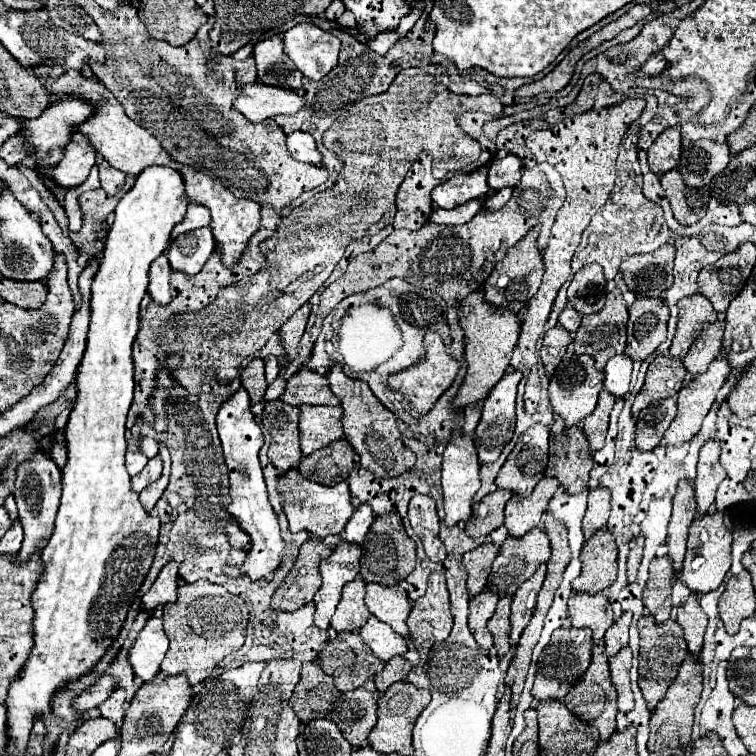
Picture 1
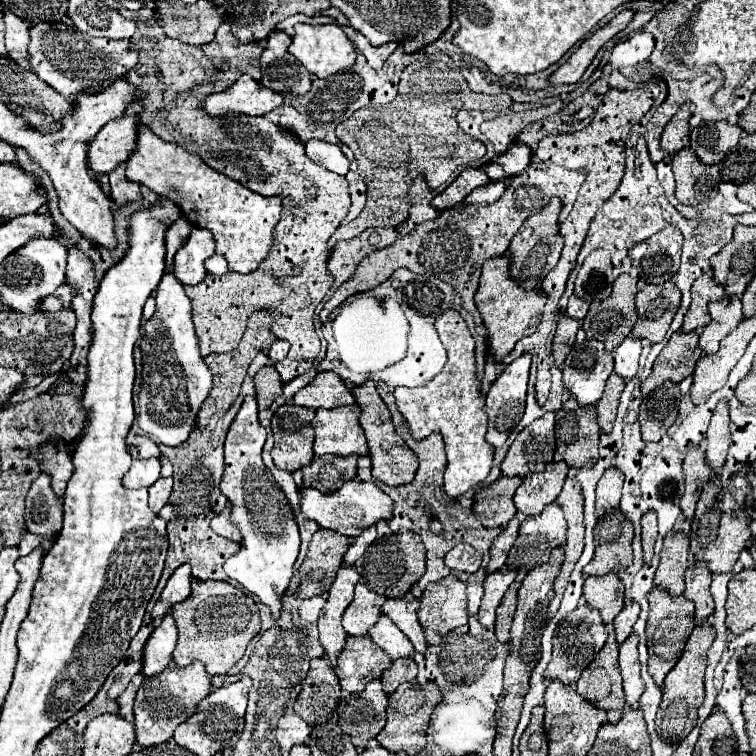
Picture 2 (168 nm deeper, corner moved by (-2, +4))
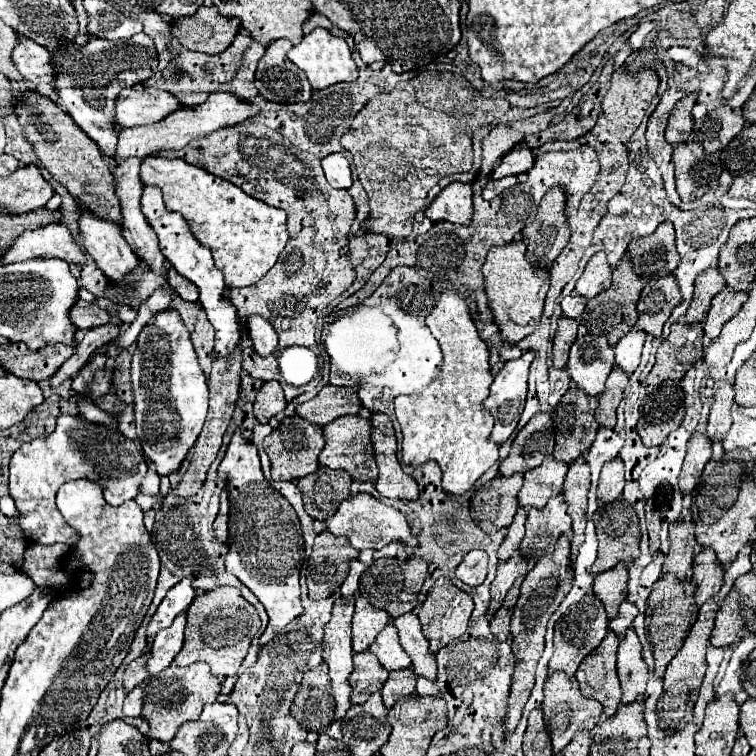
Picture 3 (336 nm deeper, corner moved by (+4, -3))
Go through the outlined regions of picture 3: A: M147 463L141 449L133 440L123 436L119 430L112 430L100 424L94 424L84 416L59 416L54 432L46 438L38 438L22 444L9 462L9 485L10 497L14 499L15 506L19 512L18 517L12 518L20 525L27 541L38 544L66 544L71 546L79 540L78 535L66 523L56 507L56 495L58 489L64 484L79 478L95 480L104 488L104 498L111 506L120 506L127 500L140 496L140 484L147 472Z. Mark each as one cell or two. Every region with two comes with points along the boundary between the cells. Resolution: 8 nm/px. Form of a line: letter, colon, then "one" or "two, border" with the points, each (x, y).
A: one

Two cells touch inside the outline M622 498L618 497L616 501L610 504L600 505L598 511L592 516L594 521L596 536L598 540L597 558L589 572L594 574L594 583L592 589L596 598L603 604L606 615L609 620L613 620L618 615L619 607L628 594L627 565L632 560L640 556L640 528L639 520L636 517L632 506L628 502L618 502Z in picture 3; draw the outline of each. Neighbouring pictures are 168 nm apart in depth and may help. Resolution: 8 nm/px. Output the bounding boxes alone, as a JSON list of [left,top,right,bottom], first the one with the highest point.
[[589,497,640,575],[593,563,628,620]]

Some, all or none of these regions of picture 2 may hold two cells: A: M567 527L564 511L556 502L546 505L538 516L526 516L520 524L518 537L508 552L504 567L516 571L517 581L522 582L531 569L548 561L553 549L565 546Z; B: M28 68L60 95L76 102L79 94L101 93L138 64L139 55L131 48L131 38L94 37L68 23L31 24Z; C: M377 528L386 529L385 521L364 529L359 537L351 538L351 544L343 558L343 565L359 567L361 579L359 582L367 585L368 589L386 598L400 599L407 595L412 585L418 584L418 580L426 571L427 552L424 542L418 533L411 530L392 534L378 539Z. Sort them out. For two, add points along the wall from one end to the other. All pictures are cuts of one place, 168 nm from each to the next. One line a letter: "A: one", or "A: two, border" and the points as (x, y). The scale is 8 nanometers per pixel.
A: one
B: one
C: two, border (376, 541), (366, 549), (359, 567)

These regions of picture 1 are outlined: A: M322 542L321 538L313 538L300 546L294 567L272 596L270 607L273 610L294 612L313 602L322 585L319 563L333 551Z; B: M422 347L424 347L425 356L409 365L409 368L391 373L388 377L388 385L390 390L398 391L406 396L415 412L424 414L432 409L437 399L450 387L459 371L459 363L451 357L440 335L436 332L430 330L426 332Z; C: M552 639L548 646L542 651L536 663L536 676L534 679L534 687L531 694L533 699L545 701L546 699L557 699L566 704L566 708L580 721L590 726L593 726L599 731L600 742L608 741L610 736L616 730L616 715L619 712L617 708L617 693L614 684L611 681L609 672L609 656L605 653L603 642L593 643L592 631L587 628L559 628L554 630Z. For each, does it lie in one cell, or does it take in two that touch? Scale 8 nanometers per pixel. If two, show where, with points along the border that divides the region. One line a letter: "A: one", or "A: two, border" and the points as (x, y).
A: one
B: one
C: two, border (594, 643), (587, 668), (567, 691), (563, 700)

